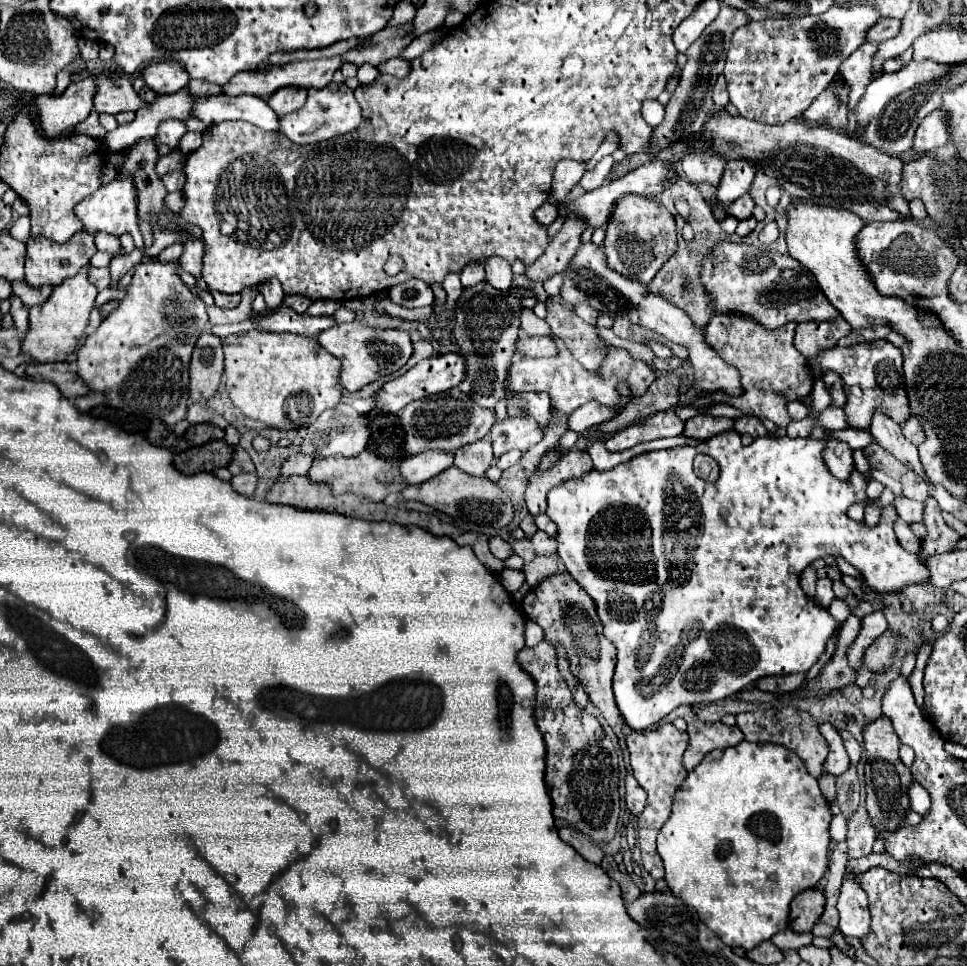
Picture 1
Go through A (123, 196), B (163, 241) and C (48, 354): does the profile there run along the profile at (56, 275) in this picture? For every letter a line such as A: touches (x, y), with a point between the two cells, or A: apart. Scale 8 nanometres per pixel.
A: touches (88, 233)
B: apart
C: touches (71, 276)

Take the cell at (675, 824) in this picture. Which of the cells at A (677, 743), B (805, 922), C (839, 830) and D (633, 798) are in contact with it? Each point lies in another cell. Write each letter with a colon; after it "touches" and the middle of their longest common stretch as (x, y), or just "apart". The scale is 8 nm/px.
A: touches (665, 823)
B: touches (791, 902)
C: touches (829, 830)
D: apart

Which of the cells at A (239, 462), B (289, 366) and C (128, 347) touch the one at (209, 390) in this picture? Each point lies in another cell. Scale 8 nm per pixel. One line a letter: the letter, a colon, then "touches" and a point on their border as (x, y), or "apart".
A: apart
B: touches (223, 355)
C: touches (189, 363)

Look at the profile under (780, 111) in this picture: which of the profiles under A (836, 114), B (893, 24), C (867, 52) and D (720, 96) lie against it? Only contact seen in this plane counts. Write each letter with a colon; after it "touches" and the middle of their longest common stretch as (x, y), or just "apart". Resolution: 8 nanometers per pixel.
A: touches (819, 94)
B: touches (871, 27)
C: touches (847, 57)
D: touches (726, 87)

